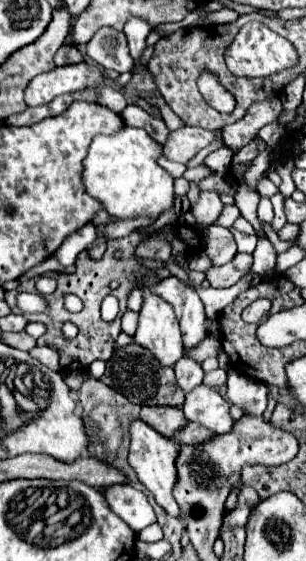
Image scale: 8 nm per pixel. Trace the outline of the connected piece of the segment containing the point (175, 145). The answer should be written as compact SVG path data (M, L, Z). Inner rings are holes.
M184 125L182 129L170 131L164 143L164 157L176 163L188 163L192 155L196 155L200 149L214 143L214 139L216 139L214 129Z

